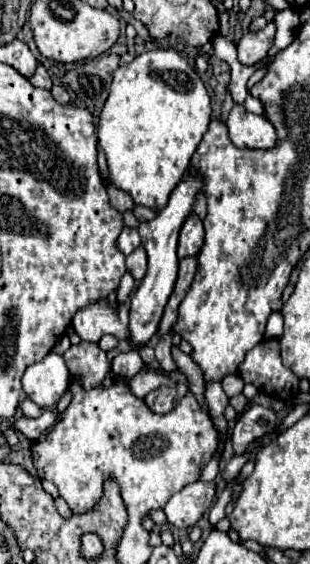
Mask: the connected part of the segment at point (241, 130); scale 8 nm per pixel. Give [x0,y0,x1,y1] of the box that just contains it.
[227,106,277,150]

